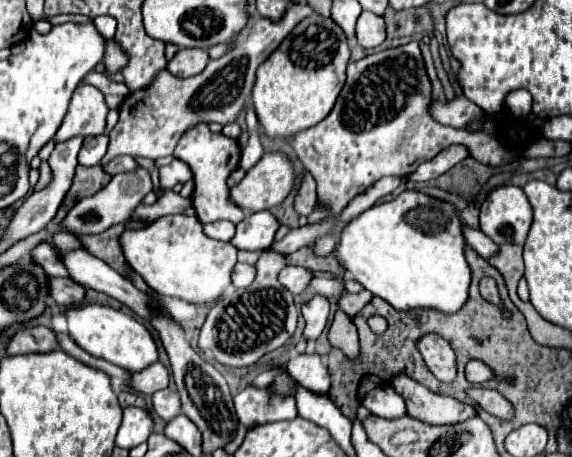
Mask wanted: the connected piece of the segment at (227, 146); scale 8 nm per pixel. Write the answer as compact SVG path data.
M199 123L181 137L175 149L175 157L185 161L193 171L193 181L195 181L193 209L201 223L211 223L215 219L227 219L234 224L242 221L244 212L231 201L231 191L227 187L227 177L239 167L241 159L241 147L237 139L225 137L223 133L213 133L205 123Z

